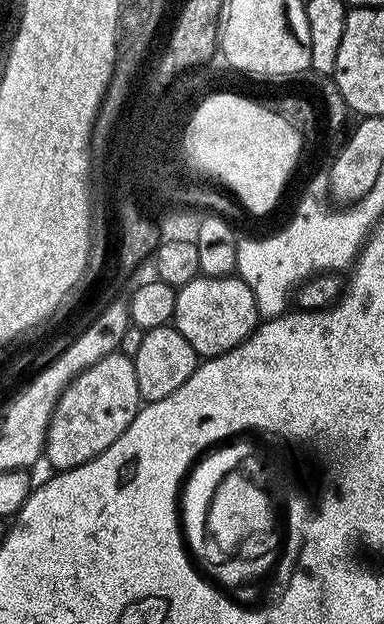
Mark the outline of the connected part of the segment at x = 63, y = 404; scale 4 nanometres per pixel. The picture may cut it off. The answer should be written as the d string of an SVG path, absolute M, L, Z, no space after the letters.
M119 350L105 356L75 377L60 396L47 429L46 461L56 471L87 463L120 438L136 418L142 402L132 357Z

